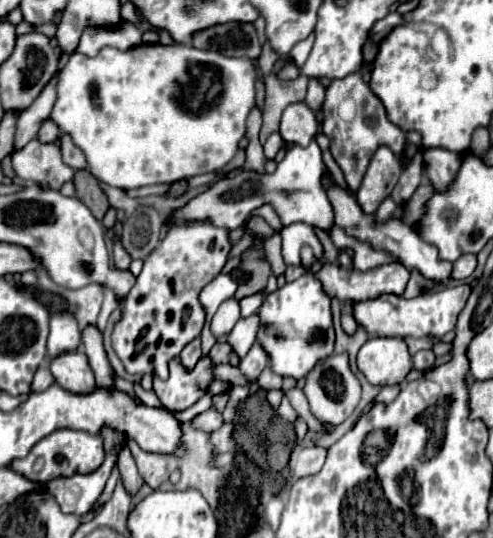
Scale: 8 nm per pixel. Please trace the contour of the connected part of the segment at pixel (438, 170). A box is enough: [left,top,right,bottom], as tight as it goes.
[423,149,461,193]

